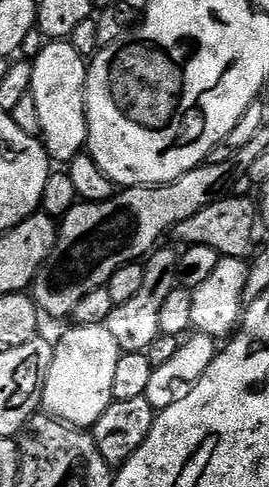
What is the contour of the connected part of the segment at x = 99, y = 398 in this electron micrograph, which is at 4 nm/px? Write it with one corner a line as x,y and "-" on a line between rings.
71,326
71,329
53,344
51,359
46,361
41,389
41,404
48,413
72,428
90,430
97,418
105,414
112,402
113,374
121,353
113,334
106,326

